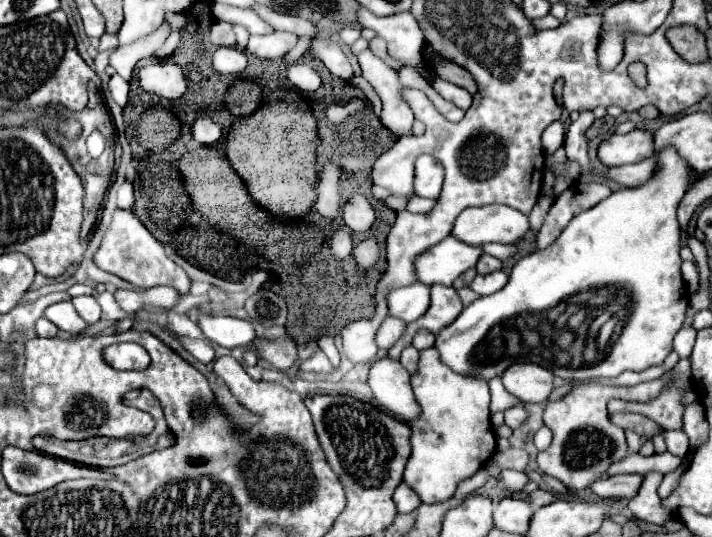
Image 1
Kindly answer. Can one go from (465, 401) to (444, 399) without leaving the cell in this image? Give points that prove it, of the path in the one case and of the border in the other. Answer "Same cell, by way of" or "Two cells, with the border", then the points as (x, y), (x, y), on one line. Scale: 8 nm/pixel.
Same cell, by way of (454, 400)

